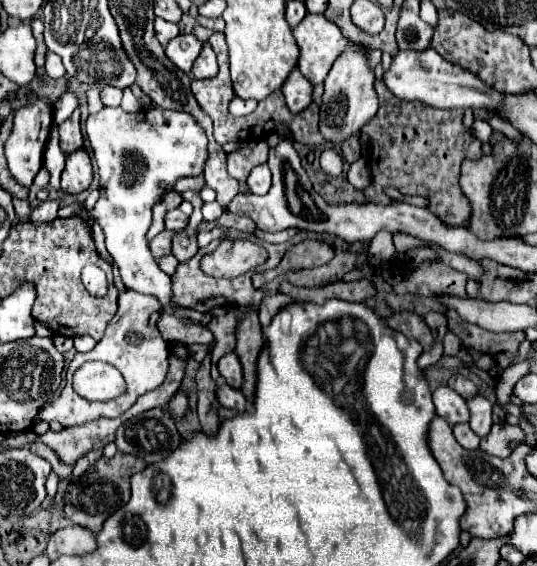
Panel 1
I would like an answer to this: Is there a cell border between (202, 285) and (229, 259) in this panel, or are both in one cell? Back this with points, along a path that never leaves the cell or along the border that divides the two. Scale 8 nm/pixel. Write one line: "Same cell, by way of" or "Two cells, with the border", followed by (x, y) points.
Two cells, with the border (219, 241), (219, 246), (200, 260), (200, 268), (207, 275), (214, 278), (237, 278), (250, 270), (260, 267), (269, 257), (266, 249)

